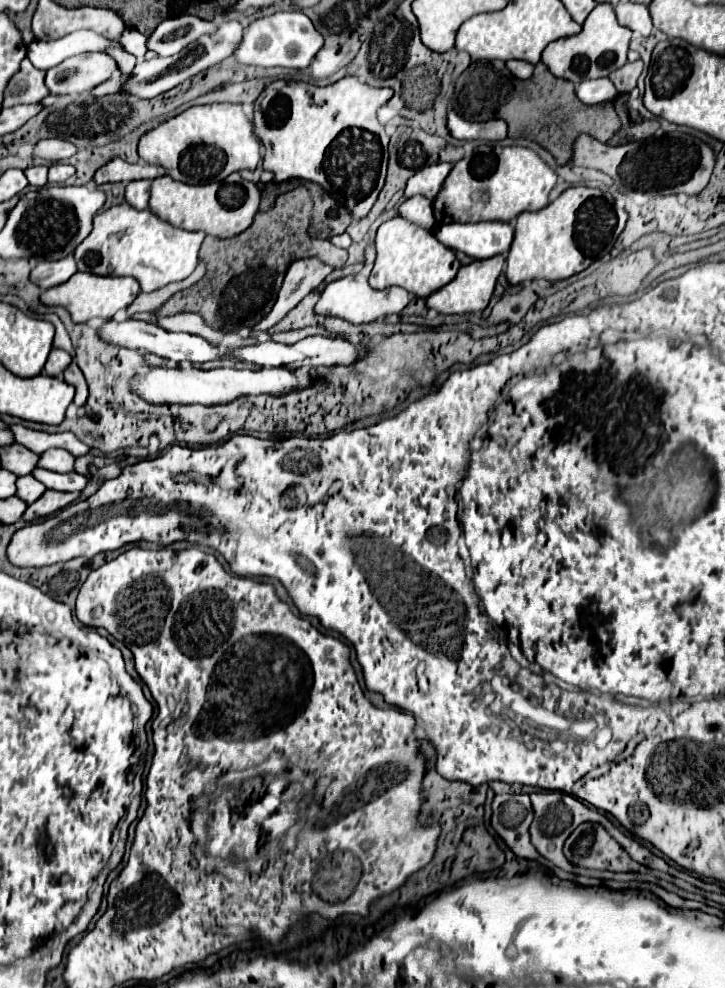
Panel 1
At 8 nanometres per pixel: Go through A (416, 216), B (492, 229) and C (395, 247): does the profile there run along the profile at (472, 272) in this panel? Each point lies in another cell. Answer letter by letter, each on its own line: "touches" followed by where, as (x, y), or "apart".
A: apart
B: touches (490, 257)
C: touches (446, 284)

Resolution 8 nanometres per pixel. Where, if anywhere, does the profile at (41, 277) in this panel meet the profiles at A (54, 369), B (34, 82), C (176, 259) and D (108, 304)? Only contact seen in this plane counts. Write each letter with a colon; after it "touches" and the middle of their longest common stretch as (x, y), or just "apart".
A: apart
B: apart
C: touches (75, 262)
D: touches (61, 283)

